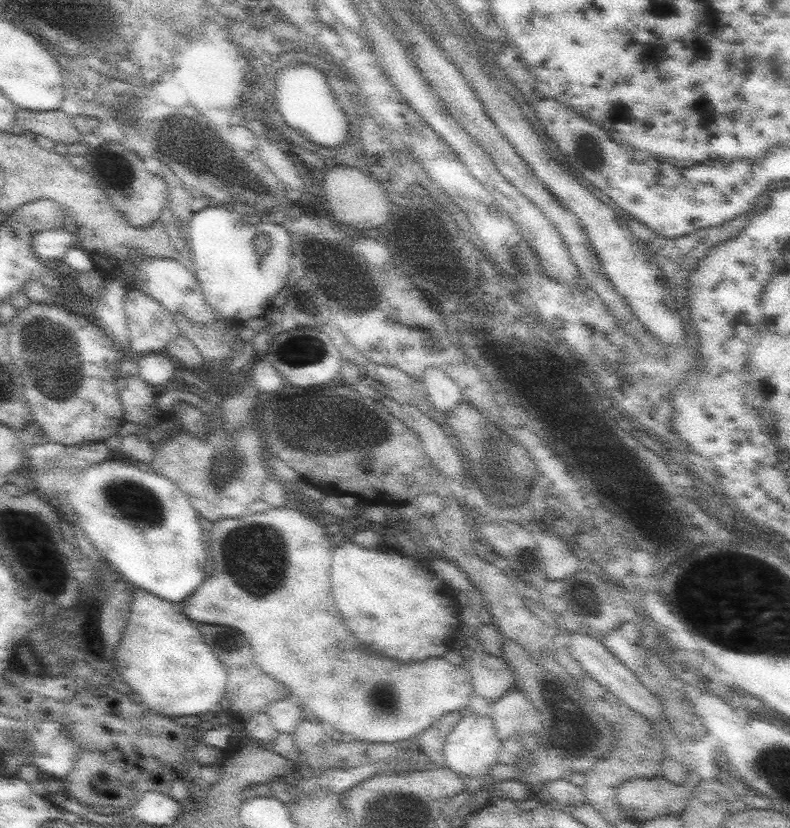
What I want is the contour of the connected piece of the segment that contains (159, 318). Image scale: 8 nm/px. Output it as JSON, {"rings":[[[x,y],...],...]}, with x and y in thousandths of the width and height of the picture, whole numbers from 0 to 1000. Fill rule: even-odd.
{"rings":[[[161,350],[158,360],[163,423],[171,428],[209,428],[211,415],[229,403],[222,384],[184,350]]]}

